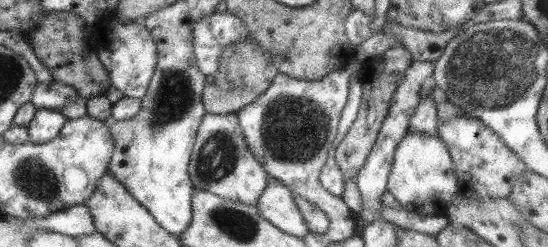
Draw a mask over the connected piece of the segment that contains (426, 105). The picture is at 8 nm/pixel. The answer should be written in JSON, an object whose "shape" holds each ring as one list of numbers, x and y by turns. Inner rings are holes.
{"shape":[[432,80,426,81,421,91,421,101,417,105,417,110,410,118,409,131,425,133,436,136,439,133,439,119,437,116,436,104,431,98,431,89,434,85]]}

